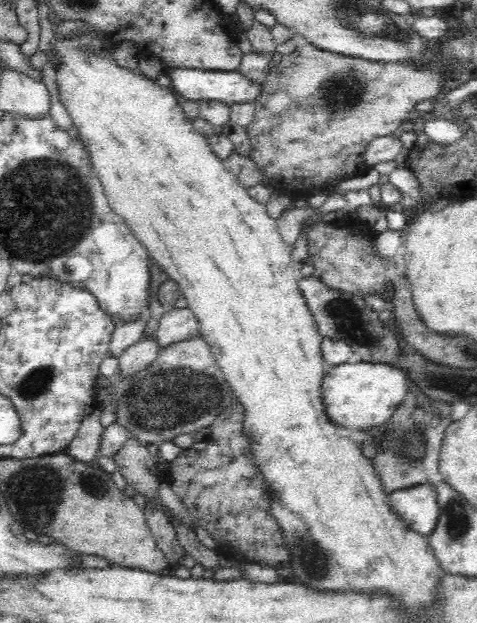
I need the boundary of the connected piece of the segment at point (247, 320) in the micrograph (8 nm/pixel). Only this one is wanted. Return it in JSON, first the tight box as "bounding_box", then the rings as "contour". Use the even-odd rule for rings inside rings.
{"bounding_box":[50,21,442,605],"contour":[[[53,21],[53,28],[54,28],[54,41],[52,41],[52,49],[50,49],[50,57],[52,57],[51,61],[54,63],[54,69],[56,69],[56,89],[58,89],[58,95],[60,95],[60,103],[64,105],[64,109],[66,109],[66,113],[70,116],[72,120],[72,126],[76,131],[78,131],[78,137],[76,139],[77,143],[82,146],[82,150],[88,154],[88,158],[90,158],[90,164],[94,165],[93,169],[96,171],[96,175],[98,179],[102,181],[102,185],[104,185],[104,193],[107,197],[108,201],[110,201],[109,205],[118,214],[126,223],[127,228],[132,231],[132,234],[136,237],[136,240],[140,244],[142,244],[147,249],[147,254],[149,257],[160,265],[160,267],[168,274],[168,277],[171,280],[174,280],[181,289],[183,296],[186,298],[187,307],[192,310],[192,313],[197,317],[199,323],[199,336],[204,338],[204,341],[210,346],[211,352],[215,357],[215,361],[218,364],[219,369],[223,372],[226,376],[226,380],[228,380],[228,384],[230,384],[230,388],[235,395],[235,401],[240,402],[242,406],[244,406],[244,429],[246,434],[250,436],[250,441],[254,443],[252,445],[252,454],[254,454],[254,462],[258,464],[258,470],[260,470],[260,474],[266,478],[266,482],[272,486],[272,514],[274,514],[274,518],[278,520],[278,524],[282,526],[282,532],[284,532],[284,540],[286,540],[286,544],[290,546],[290,554],[292,557],[288,559],[292,565],[292,569],[294,569],[294,581],[298,583],[298,581],[306,581],[305,585],[314,585],[314,589],[318,591],[326,591],[326,589],[392,589],[394,593],[402,593],[402,597],[406,597],[406,601],[426,601],[426,605],[430,605],[428,603],[428,599],[430,599],[430,591],[432,593],[436,593],[436,583],[438,583],[438,579],[442,577],[442,571],[437,569],[438,568],[438,561],[434,557],[433,549],[430,547],[429,541],[427,537],[422,537],[417,533],[411,531],[406,527],[406,524],[399,519],[399,517],[395,517],[393,513],[387,507],[387,496],[384,495],[384,492],[381,488],[380,480],[378,476],[374,473],[372,460],[366,458],[362,452],[361,448],[358,444],[351,441],[348,434],[342,431],[340,428],[332,425],[323,413],[323,405],[321,397],[319,397],[319,383],[321,382],[321,377],[324,375],[326,371],[326,367],[324,365],[321,353],[320,353],[320,344],[322,337],[319,336],[317,332],[317,327],[315,321],[312,319],[310,310],[306,305],[305,299],[302,297],[300,288],[297,286],[297,278],[295,277],[295,273],[293,267],[291,266],[291,253],[293,248],[288,246],[286,242],[280,236],[278,229],[276,227],[276,220],[273,220],[269,213],[267,212],[267,207],[262,204],[262,202],[258,202],[254,200],[253,197],[250,197],[248,190],[245,189],[242,184],[238,181],[238,178],[230,171],[227,166],[227,163],[223,162],[220,158],[217,157],[216,154],[213,153],[213,150],[210,147],[209,142],[207,141],[207,136],[200,135],[197,131],[193,129],[193,123],[190,121],[187,116],[185,115],[185,109],[181,107],[181,103],[178,102],[178,95],[174,89],[170,87],[162,87],[162,85],[158,85],[154,78],[150,78],[146,76],[144,73],[140,73],[138,70],[132,71],[132,69],[128,68],[128,66],[122,66],[118,64],[114,58],[111,58],[109,54],[102,54],[102,52],[98,52],[94,46],[86,46],[84,42],[82,42],[82,35],[80,34],[72,34],[71,36],[58,36],[56,34],[57,25],[59,24],[58,21]],[[328,563],[334,563],[334,571],[328,571],[326,567],[328,567]]]}

